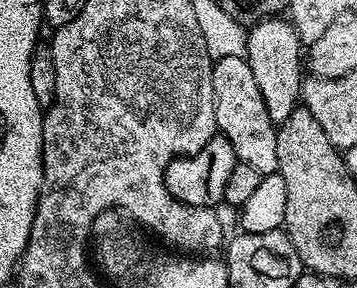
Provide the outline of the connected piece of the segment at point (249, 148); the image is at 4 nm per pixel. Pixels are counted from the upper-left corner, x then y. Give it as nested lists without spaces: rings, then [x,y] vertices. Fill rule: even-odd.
[[[241,55],[214,60],[212,69],[212,97],[214,98],[214,116],[218,126],[217,134],[232,141],[239,163],[252,165],[263,175],[277,172],[276,137],[278,129],[268,117],[264,97],[260,97],[260,85],[252,77],[252,69]]]

